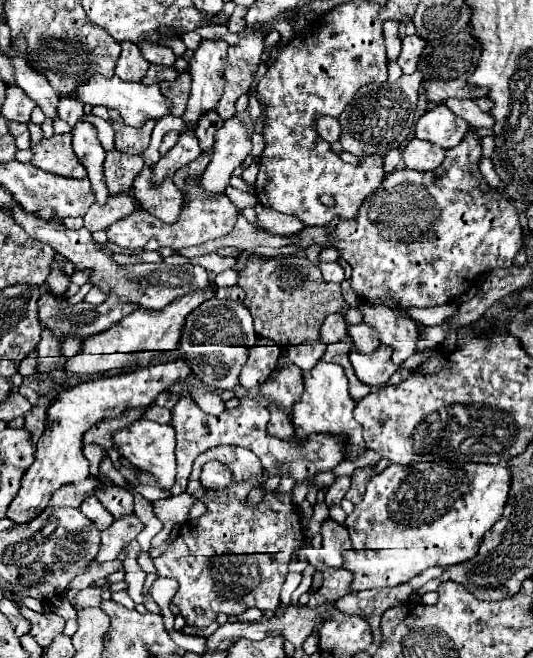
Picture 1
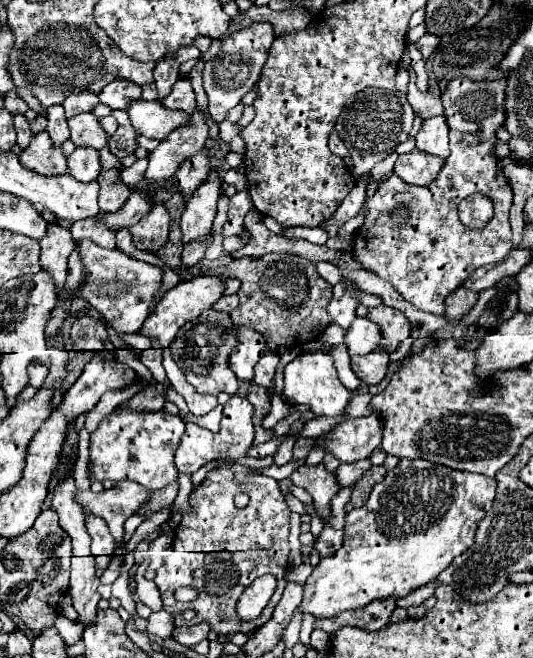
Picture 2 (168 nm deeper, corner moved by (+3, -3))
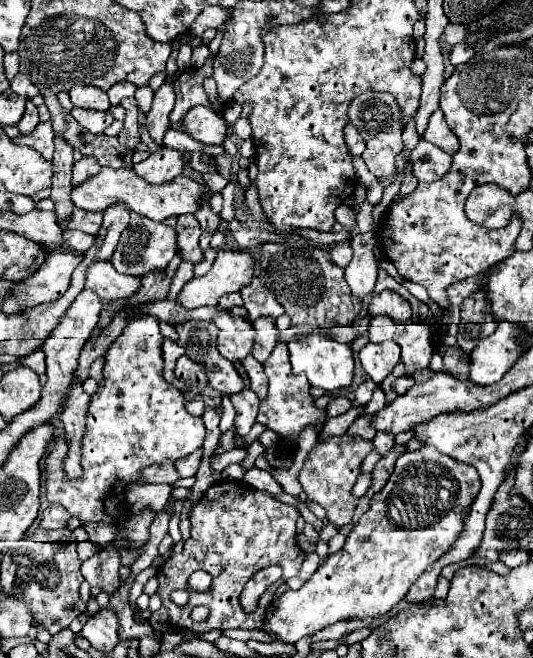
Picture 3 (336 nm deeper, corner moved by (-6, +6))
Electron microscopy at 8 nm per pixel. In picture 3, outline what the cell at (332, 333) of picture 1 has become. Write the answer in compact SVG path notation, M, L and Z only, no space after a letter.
M357 234L351 238L353 246L353 260L345 268L345 280L353 292L353 296L367 296L373 292L379 262L373 256L373 248L377 238L373 234Z

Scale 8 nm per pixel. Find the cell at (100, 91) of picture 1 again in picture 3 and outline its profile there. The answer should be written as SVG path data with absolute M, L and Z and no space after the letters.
M197 106L187 112L183 130L203 144L223 144L223 140L227 138L225 120L205 106Z

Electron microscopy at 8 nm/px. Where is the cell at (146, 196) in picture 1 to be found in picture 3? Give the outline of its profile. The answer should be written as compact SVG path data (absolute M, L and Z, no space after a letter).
M131 212L129 224L121 234L121 240L111 256L111 264L119 274L145 276L153 270L165 270L173 256L175 256L175 230L145 216L137 216L137 212Z

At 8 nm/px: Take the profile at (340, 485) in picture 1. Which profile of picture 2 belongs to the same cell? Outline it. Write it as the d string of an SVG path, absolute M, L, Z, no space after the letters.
M368 459L340 465L340 467L336 469L336 481L338 481L340 489L354 485L354 483L362 477L362 473L364 473L366 469L370 469L370 461L368 461Z

